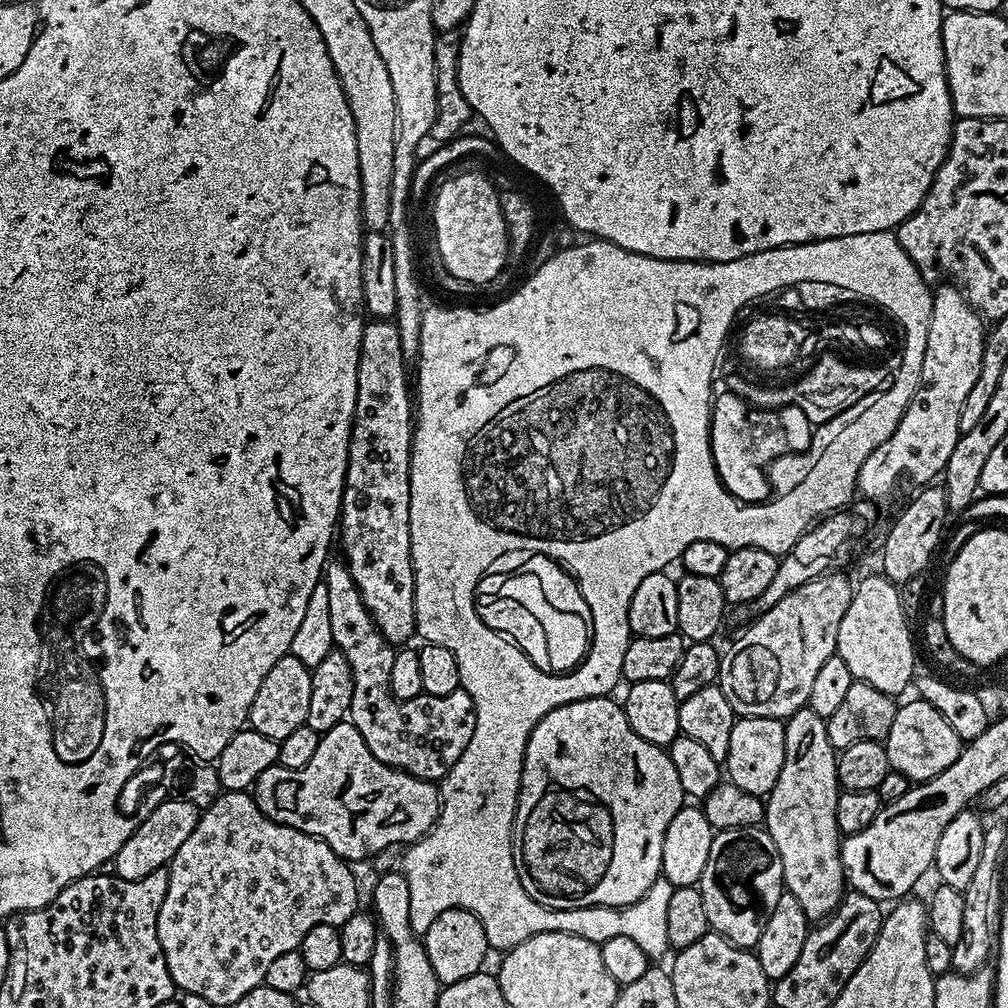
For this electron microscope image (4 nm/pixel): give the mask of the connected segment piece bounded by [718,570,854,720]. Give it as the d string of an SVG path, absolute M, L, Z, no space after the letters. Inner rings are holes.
M833 570L806 582L806 586L798 586L798 590L786 594L778 606L770 606L770 610L761 612L751 621L741 631L745 632L729 646L728 652L726 648L720 662L718 683L737 717L761 716L784 720L807 705L819 668L826 663L826 658L836 655L838 622L842 622L842 614L846 614L846 606L850 606L852 601L854 584L844 574L843 571Z

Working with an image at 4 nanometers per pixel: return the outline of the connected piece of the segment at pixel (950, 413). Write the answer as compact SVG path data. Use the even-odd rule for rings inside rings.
M941 283L932 293L926 358L922 358L922 374L914 398L910 398L902 422L894 426L894 434L871 452L858 470L856 487L865 501L881 502L894 495L903 476L909 476L916 486L924 486L943 473L954 446L958 446L962 402L966 402L974 382L978 382L985 335L986 324L976 307L955 284Z

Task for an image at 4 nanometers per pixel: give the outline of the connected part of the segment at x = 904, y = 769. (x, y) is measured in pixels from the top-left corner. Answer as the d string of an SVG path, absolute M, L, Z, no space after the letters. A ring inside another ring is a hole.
M913 698L909 704L901 703L894 714L894 726L890 726L888 739L883 741L891 771L901 772L909 781L923 782L942 774L958 758L962 741L946 718L930 704Z

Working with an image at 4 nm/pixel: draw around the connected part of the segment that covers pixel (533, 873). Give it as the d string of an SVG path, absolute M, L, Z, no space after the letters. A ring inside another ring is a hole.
M595 696L594 698L586 698L578 702L570 702L566 706L558 706L554 710L550 710L550 714L546 714L546 718L542 718L535 726L530 734L530 738L526 742L526 754L524 755L524 765L522 766L522 778L520 779L520 793L516 799L516 817L514 818L514 826L512 827L512 849L514 850L514 866L518 870L518 878L522 882L522 886L526 886L526 894L530 894L530 898L534 898L534 902L542 902L542 906L547 908L558 908L561 910L590 910L594 906L606 906L607 908L621 908L627 904L638 902L646 894L646 890L650 890L650 886L654 886L656 880L661 879L662 873L662 842L666 839L666 826L670 826L670 822L674 818L674 814L678 814L678 810L685 807L686 797L682 790L682 782L678 782L678 770L674 770L674 762L670 762L667 751L658 747L657 744L646 742L646 738L638 738L638 734L634 734L634 730L630 726L630 722L626 718L623 707L619 703L616 704L612 698L608 696Z

